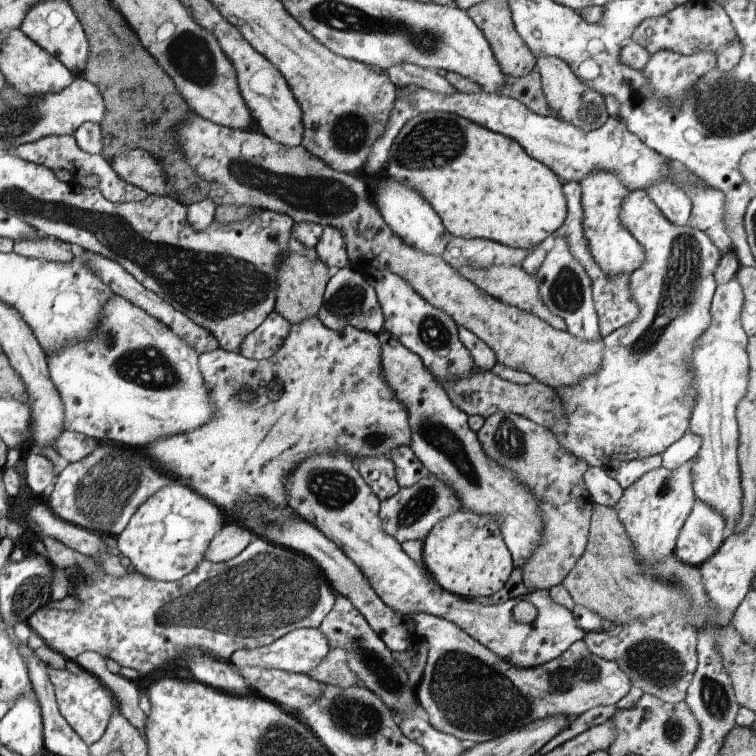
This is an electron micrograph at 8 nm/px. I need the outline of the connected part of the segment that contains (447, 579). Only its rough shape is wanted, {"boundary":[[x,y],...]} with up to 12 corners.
{"boundary":[[464,509],[423,540],[422,565],[464,599],[517,567],[492,515]]}

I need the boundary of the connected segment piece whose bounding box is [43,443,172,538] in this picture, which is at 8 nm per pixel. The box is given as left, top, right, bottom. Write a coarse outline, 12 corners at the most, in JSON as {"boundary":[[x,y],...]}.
{"boundary":[[102,444],[43,501],[117,538],[172,480],[143,448]]}

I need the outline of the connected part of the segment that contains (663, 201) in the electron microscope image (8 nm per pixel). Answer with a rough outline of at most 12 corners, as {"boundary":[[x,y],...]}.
{"boundary":[[678,184],[646,192],[669,221],[689,224],[692,203]]}

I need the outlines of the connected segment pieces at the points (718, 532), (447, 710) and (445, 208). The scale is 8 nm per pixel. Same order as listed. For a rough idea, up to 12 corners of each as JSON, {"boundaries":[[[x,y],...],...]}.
{"boundaries":[[[697,498],[674,553],[698,567],[726,540],[721,514]],[[448,619],[429,641],[416,701],[433,727],[488,741],[632,687],[584,639],[521,669]],[[418,112],[384,176],[454,237],[530,249],[567,218],[516,139]]]}

